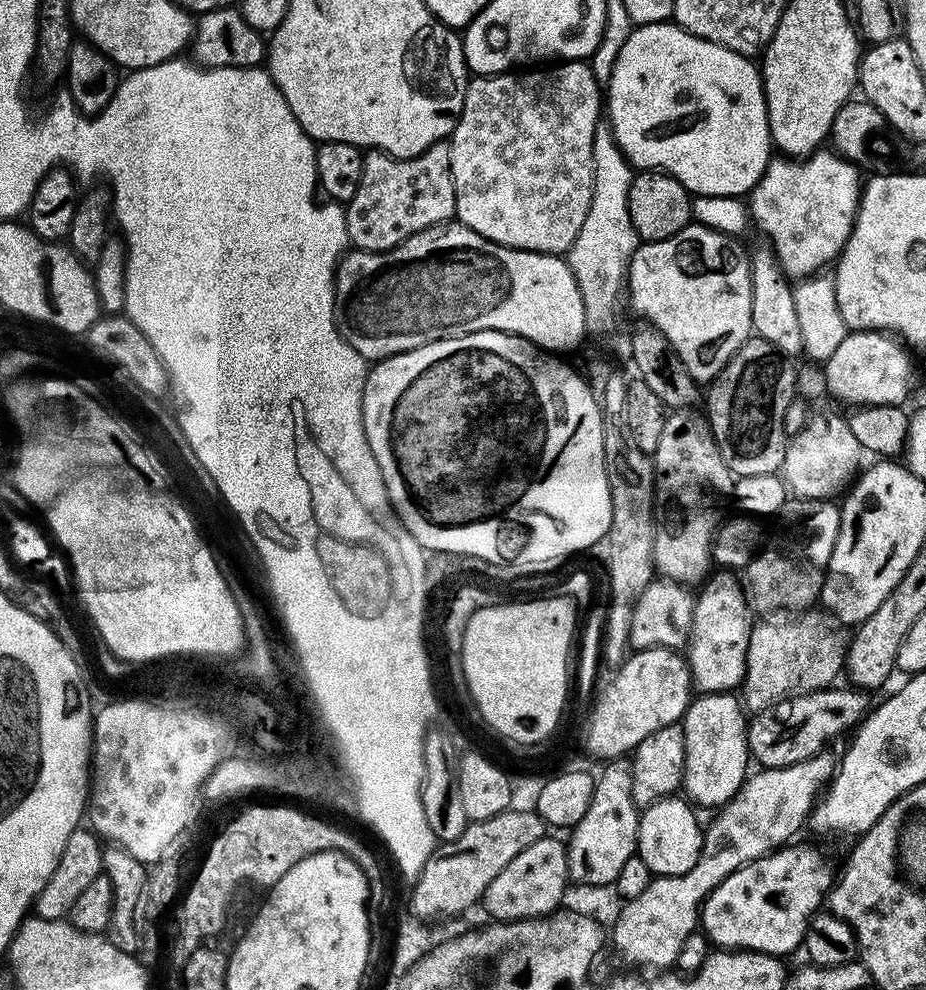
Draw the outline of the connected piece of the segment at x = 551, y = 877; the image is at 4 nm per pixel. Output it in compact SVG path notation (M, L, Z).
M545 834L538 842L530 842L522 854L518 854L490 886L486 886L482 908L489 912L496 922L534 920L557 911L564 900L564 891L570 885L568 874L568 850L563 839L555 840L552 834Z

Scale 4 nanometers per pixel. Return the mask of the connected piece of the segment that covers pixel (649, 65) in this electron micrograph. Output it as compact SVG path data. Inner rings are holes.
M665 22L663 24L641 24L633 27L630 38L626 38L626 46L622 46L622 54L618 54L618 62L614 62L614 74L606 82L606 119L609 124L612 125L612 133L616 139L616 145L624 151L624 156L628 159L629 164L632 165L633 169L636 170L659 170L662 172L668 172L678 182L682 182L682 186L688 189L689 193L695 194L696 196L708 196L708 195L726 195L744 198L751 193L752 187L762 178L762 174L766 170L770 157L774 152L774 145L772 143L772 135L768 132L768 107L764 101L764 82L762 79L762 72L759 67L756 68L749 57L738 54L734 50L729 48L723 48L718 46L714 42L706 42L702 38L698 38L694 34L690 34L684 28L679 28L674 22Z

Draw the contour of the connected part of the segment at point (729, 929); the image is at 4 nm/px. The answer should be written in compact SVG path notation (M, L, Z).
M795 844L742 866L704 901L700 924L717 949L765 952L788 958L795 948L803 945L808 923L833 887L834 874L832 878L832 868L818 849Z

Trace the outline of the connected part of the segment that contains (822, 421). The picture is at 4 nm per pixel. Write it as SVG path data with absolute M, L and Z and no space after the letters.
M818 414L809 419L808 423L789 439L786 458L783 460L781 475L784 477L789 491L797 498L803 500L832 500L839 497L856 478L861 469L864 451L858 444L858 438L851 433L847 419L842 415Z

